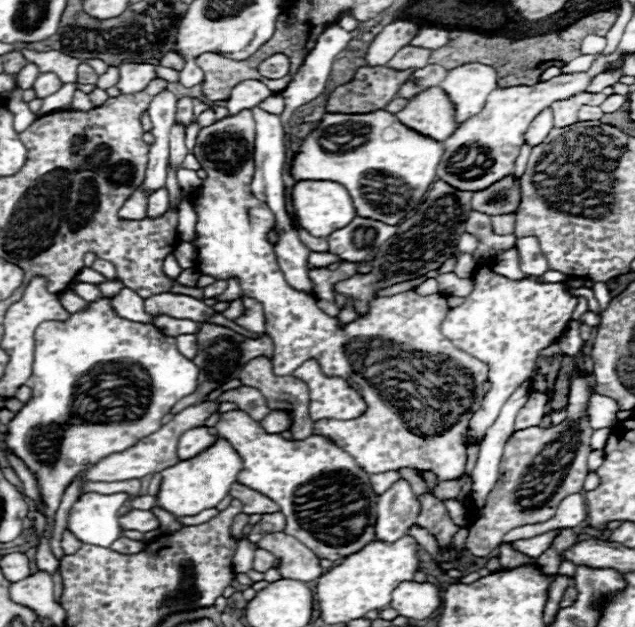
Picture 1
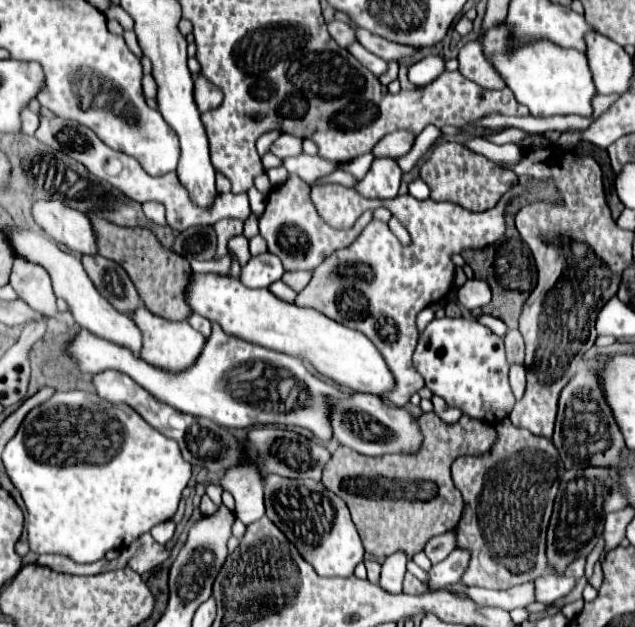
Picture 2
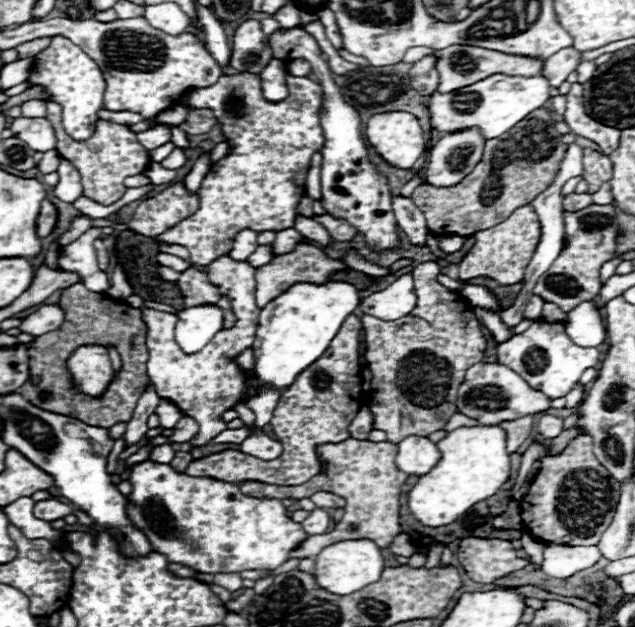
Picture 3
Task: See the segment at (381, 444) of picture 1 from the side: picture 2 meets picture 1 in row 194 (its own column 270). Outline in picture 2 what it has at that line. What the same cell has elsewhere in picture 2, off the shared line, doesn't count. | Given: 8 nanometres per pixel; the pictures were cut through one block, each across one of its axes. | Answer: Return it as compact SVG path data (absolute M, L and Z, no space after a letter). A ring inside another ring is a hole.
M290 174L290 178L282 186L274 188L268 194L266 210L258 218L260 236L266 240L270 254L274 254L274 256L278 256L282 260L282 266L284 266L286 272L296 272L296 270L310 270L312 272L332 252L348 248L360 236L360 232L366 228L366 224L372 220L372 210L368 210L358 218L358 222L352 228L336 230L336 228L328 226L316 214L316 208L314 208L312 200L310 200L310 191L309 184L304 180L300 180L298 176Z

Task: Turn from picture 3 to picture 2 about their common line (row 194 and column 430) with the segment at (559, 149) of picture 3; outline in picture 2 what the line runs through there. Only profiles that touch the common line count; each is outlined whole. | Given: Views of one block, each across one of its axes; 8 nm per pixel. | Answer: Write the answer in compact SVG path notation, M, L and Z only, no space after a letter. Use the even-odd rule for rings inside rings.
M424 412L420 418L416 418L416 422L424 436L422 448L416 454L366 456L366 454L358 454L358 452L346 448L346 446L340 446L332 454L330 464L326 464L326 468L324 468L322 484L346 502L346 506L352 514L352 520L358 528L358 534L364 542L366 552L376 558L390 556L396 550L404 550L408 554L408 558L412 558L416 552L424 550L424 544L426 544L426 540L430 540L430 536L444 534L448 530L452 530L462 516L464 500L450 478L450 464L462 454L484 456L490 452L490 448L498 440L498 432L494 426L478 422L478 420L470 420L468 416L462 416L454 424L444 424L434 412Z

